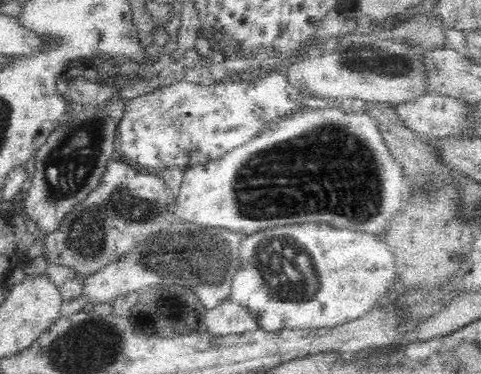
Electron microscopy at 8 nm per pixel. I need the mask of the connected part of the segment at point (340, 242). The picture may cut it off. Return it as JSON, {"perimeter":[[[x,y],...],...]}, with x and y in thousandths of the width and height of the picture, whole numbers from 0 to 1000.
{"perimeter":[[[634,594],[551,607],[503,634],[497,650],[501,717],[480,754],[482,807],[522,826],[538,874],[555,885],[588,880],[674,880],[736,858],[784,821],[802,781],[817,773],[823,727],[817,676],[780,626],[692,610],[676,594]]]}

